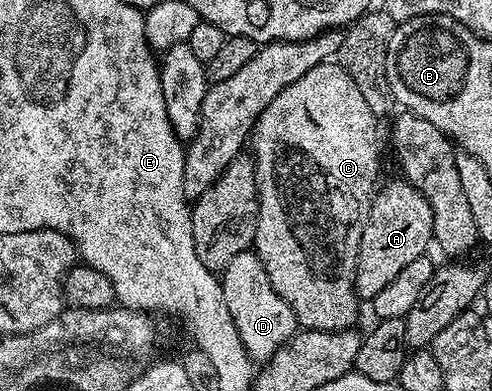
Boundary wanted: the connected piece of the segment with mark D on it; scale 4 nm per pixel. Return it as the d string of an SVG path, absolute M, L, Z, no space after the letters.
M253 251L237 255L233 263L221 270L225 307L229 307L229 315L233 315L233 323L239 332L239 338L252 362L266 363L280 347L287 344L297 332L297 322L289 303L273 291L273 283L269 283L269 275L265 271L263 261Z

